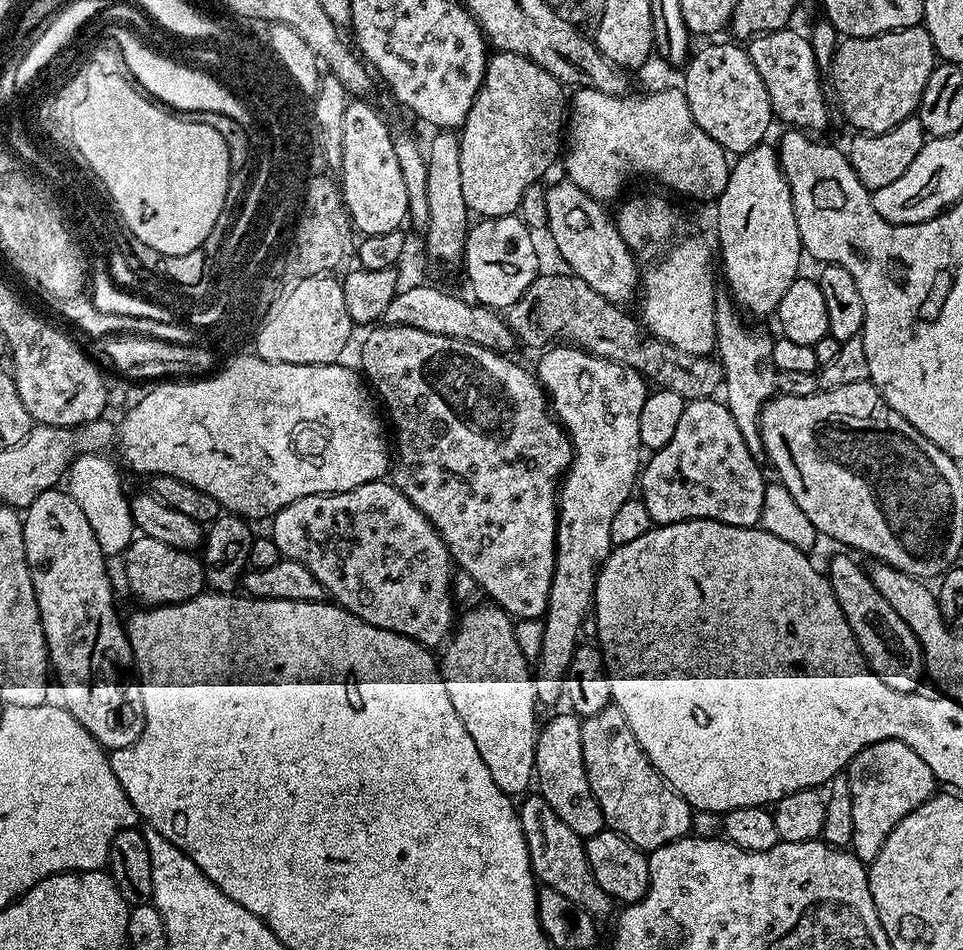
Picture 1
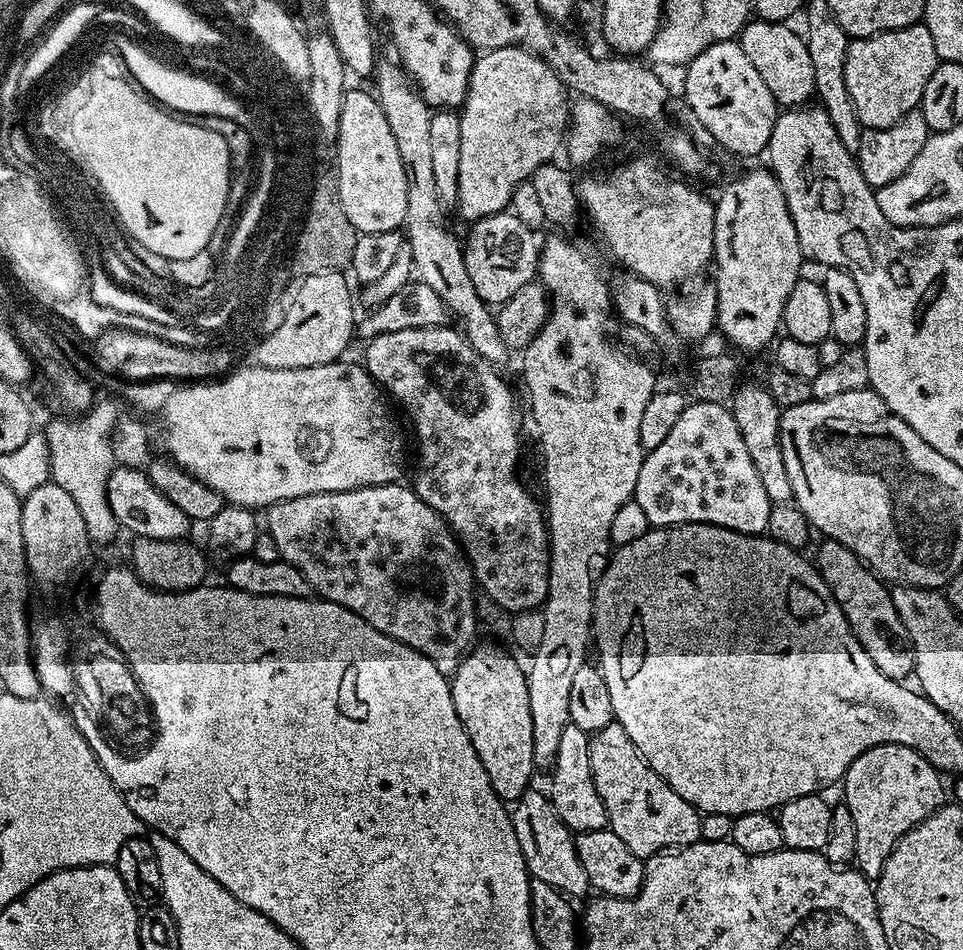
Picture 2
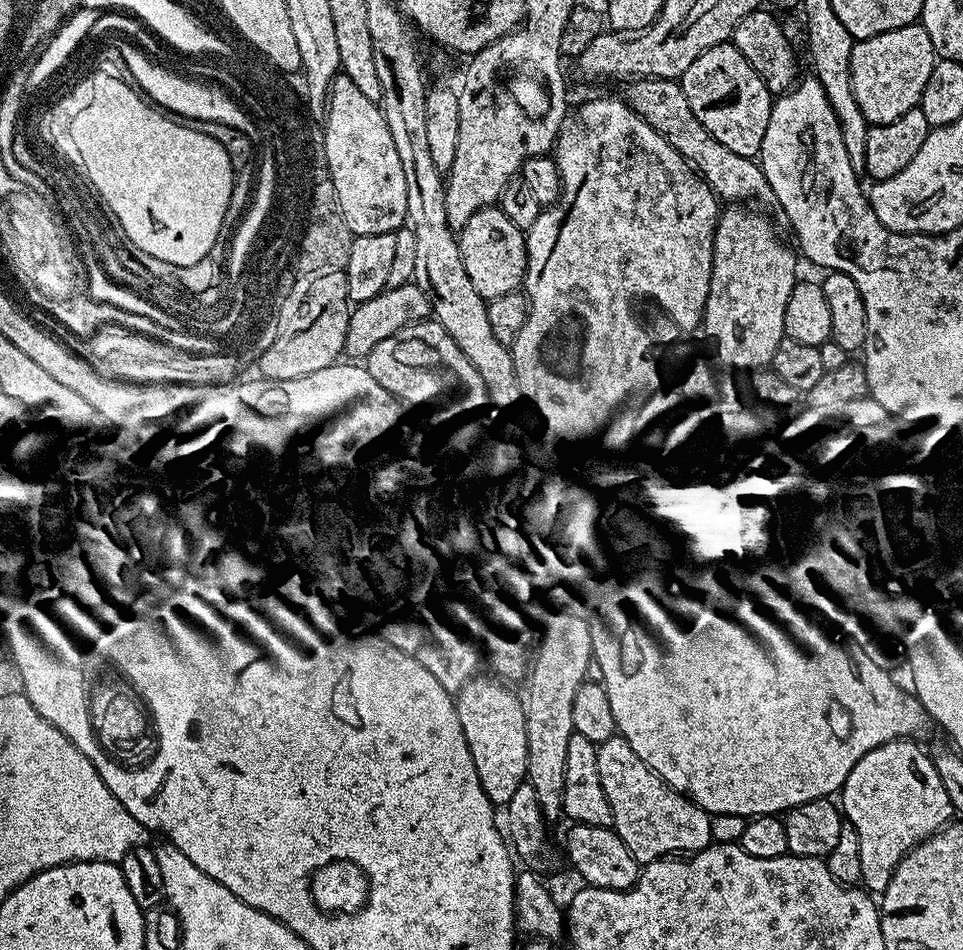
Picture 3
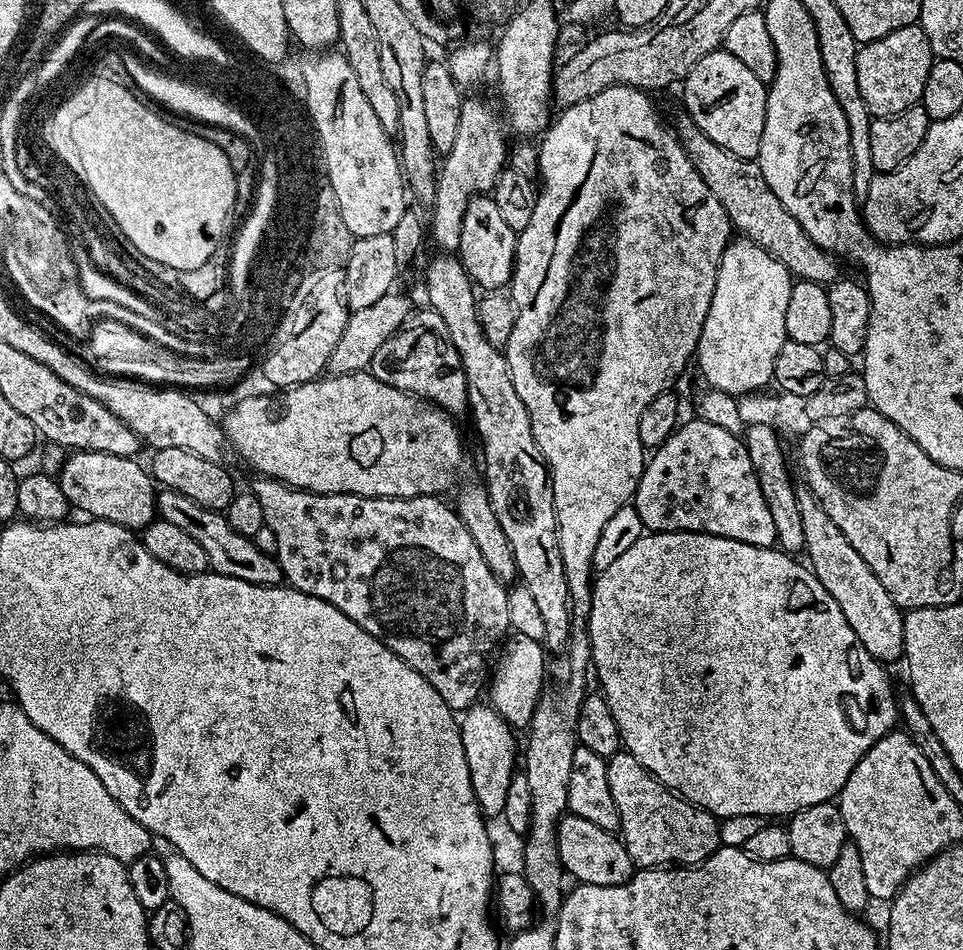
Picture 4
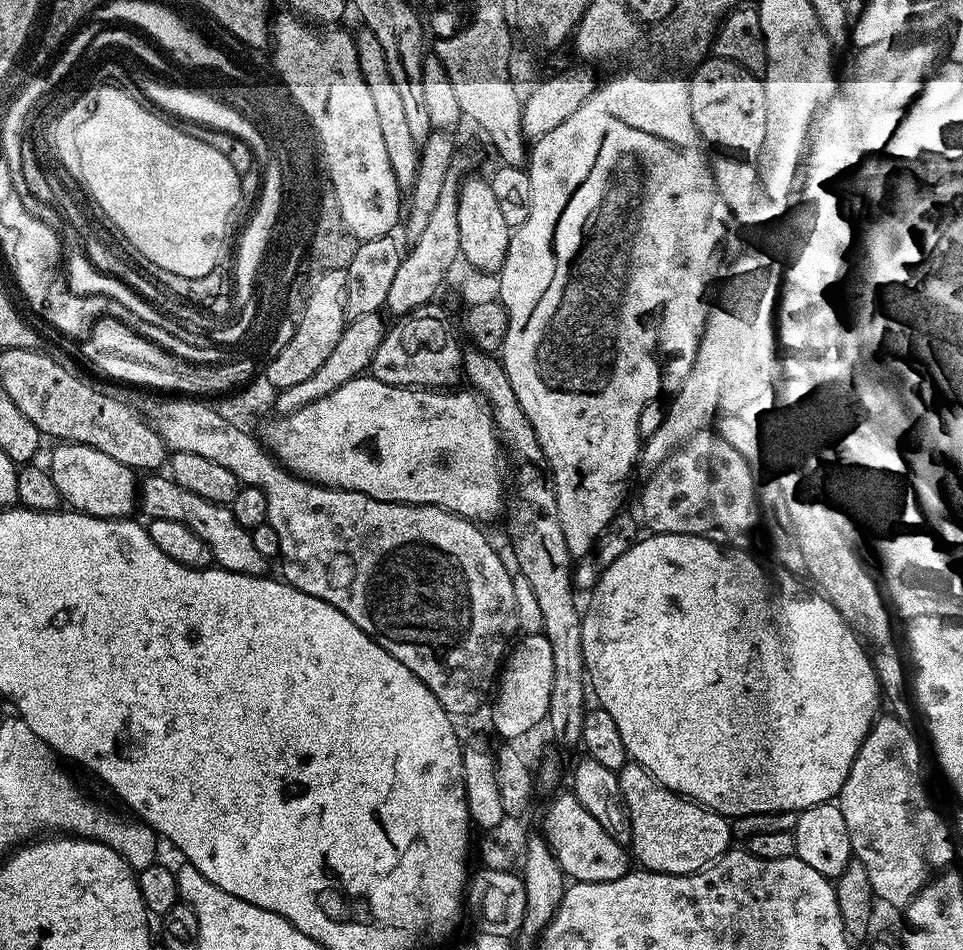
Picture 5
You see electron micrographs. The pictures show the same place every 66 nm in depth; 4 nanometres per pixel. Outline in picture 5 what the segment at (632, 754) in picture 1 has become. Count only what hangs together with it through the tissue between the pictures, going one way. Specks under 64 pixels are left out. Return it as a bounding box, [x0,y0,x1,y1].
[618,763,733,876]

